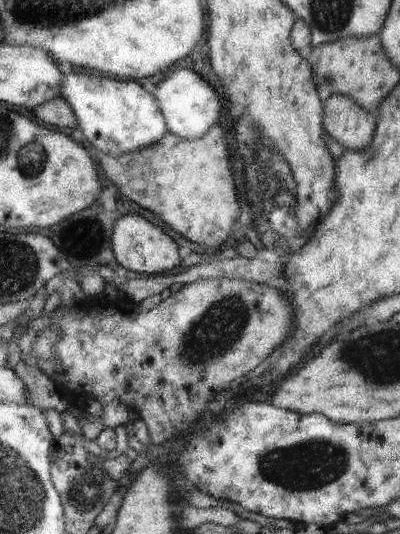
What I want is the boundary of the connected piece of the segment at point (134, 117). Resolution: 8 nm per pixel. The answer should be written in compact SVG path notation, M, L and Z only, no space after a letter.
M70 71L64 73L62 97L66 103L70 103L82 135L96 149L108 151L110 155L122 155L136 149L140 151L140 147L152 145L156 141L160 143L160 137L166 135L167 120L160 111L160 103L134 81Z

